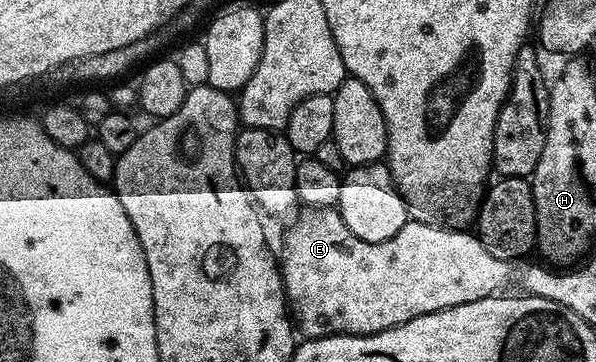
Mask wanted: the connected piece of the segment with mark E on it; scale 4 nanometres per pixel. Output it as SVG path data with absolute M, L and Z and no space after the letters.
M307 206L302 210L293 216L294 224L282 239L280 270L293 318L302 322L303 336L306 337L335 333L374 335L428 313L497 296L501 292L498 290L514 275L515 264L511 260L492 257L492 253L488 253L488 249L484 249L478 240L477 234L466 229L408 221L396 237L373 243L360 241L360 237L344 225L334 207Z

